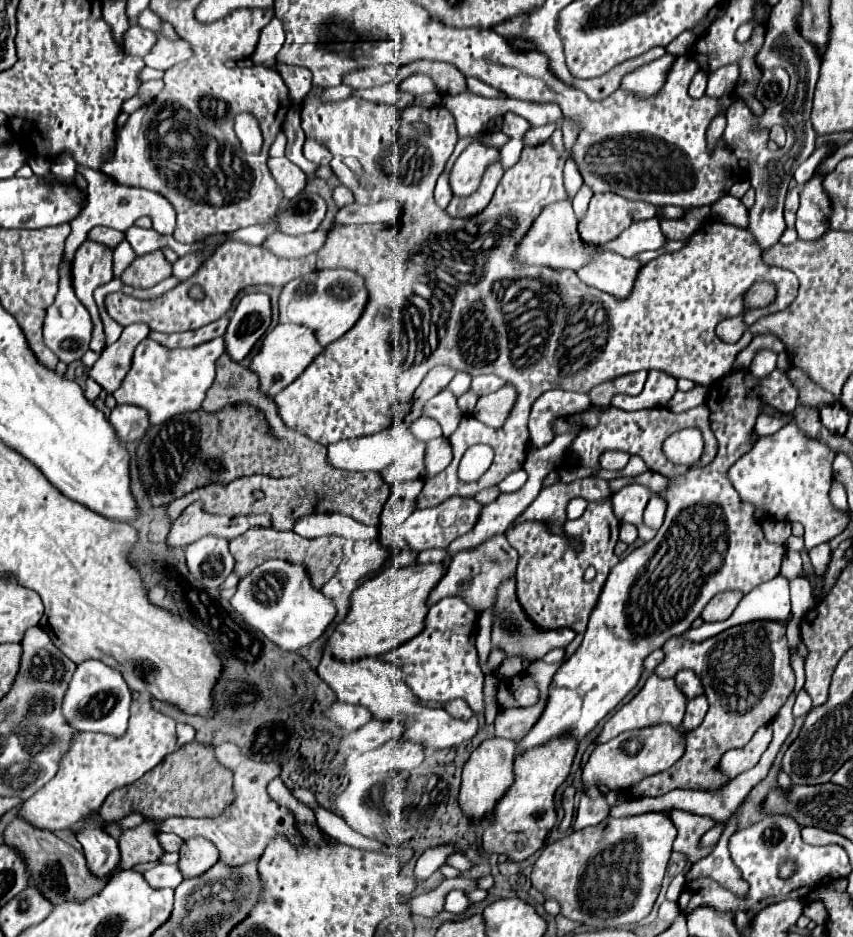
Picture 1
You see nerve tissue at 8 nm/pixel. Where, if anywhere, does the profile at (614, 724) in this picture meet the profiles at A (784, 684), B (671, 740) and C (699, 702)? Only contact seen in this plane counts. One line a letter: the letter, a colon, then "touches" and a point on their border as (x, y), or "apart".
A: touches (663, 676)
B: touches (638, 727)
C: touches (684, 713)

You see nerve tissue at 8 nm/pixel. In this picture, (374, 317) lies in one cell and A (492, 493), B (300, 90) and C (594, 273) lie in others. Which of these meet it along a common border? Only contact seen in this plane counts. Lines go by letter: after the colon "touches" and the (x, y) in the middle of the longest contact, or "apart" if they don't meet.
A: touches (484, 488)
B: touches (306, 95)
C: touches (607, 292)

